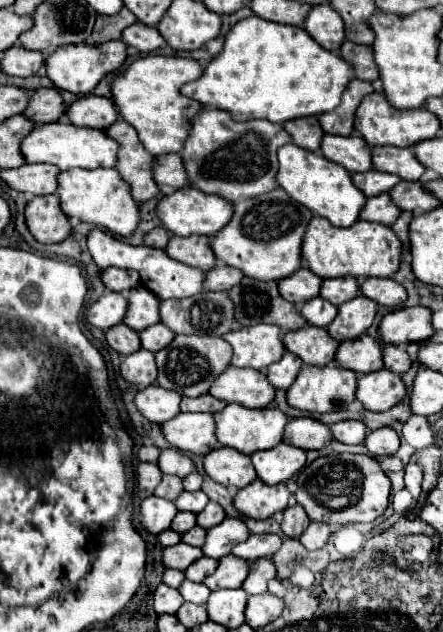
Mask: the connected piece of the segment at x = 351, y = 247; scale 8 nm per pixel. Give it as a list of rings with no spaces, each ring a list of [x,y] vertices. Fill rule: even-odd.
[[[314,217],[304,233],[300,255],[302,255],[302,267],[310,269],[322,279],[328,277],[356,277],[356,279],[368,279],[368,277],[392,277],[396,273],[396,267],[400,265],[400,253],[402,243],[394,235],[390,227],[384,227],[380,223],[366,223],[356,221],[352,227],[340,229],[332,227],[326,219]]]

